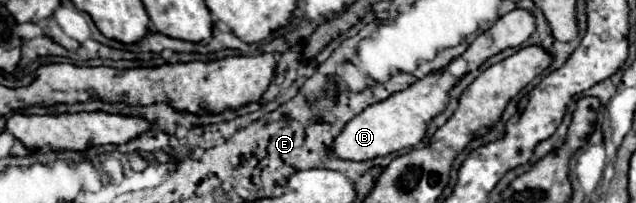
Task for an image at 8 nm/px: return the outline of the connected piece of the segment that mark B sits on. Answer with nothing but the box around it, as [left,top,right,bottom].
[329,70,458,161]

